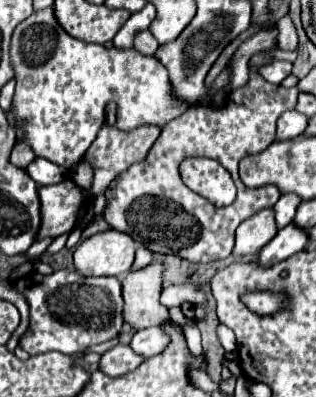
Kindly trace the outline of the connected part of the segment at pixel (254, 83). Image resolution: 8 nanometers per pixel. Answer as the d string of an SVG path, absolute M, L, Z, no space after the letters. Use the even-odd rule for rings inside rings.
M265 54L253 56L249 62L249 82L229 94L223 110L211 110L209 106L189 108L181 118L175 118L169 122L169 126L165 126L145 160L129 166L129 170L121 172L115 182L107 186L107 206L103 210L103 220L111 228L129 234L133 240L143 242L153 252L177 254L191 262L215 262L227 258L233 252L237 226L261 208L273 206L281 196L274 185L247 188L237 174L239 160L243 156L257 154L275 142L277 118L285 110L295 108L299 94L297 88L283 88L265 82L255 72L255 68L265 62L269 62ZM187 156L205 156L217 160L231 174L237 186L235 202L217 208L207 198L187 190L179 176L181 158Z

